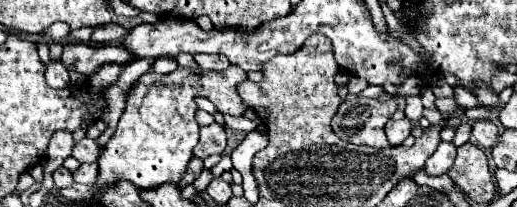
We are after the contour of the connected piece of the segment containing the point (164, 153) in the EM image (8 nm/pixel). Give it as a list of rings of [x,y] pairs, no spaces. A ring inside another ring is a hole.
[[[233,65],[223,73],[217,73],[217,71],[201,71],[199,75],[191,73],[183,85],[177,83],[177,73],[175,75],[157,75],[155,71],[149,71],[149,73],[141,75],[129,89],[127,105],[119,119],[119,127],[117,127],[115,135],[109,139],[105,153],[101,153],[101,157],[99,157],[99,175],[97,175],[95,189],[107,191],[121,179],[133,183],[139,189],[155,189],[163,183],[177,185],[181,181],[183,173],[187,171],[187,163],[193,157],[193,147],[199,141],[199,125],[195,121],[195,111],[197,111],[195,97],[207,97],[209,101],[213,101],[213,105],[219,111],[223,111],[227,115],[243,115],[245,105],[243,105],[241,97],[237,95],[237,83],[241,83],[243,79],[247,79],[247,73],[243,73],[241,67],[233,67]]]

